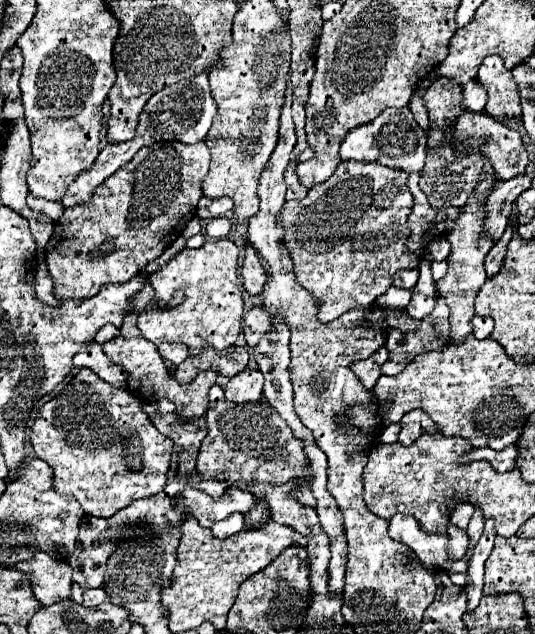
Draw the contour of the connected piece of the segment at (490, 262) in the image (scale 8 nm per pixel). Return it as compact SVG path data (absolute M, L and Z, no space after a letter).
M507 226L505 234L495 242L495 246L491 248L491 252L487 254L485 258L485 270L487 270L487 276L495 276L499 272L499 268L503 266L503 256L507 254L507 246L511 242L511 236L515 232L515 226Z

